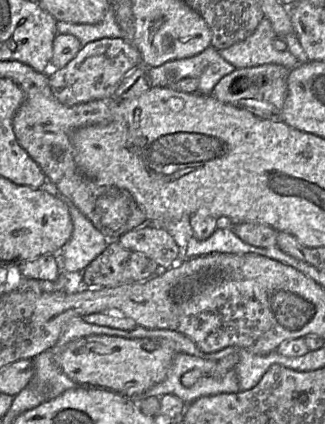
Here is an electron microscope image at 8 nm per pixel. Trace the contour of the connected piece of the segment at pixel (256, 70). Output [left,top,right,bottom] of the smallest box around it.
[210,64,291,120]

